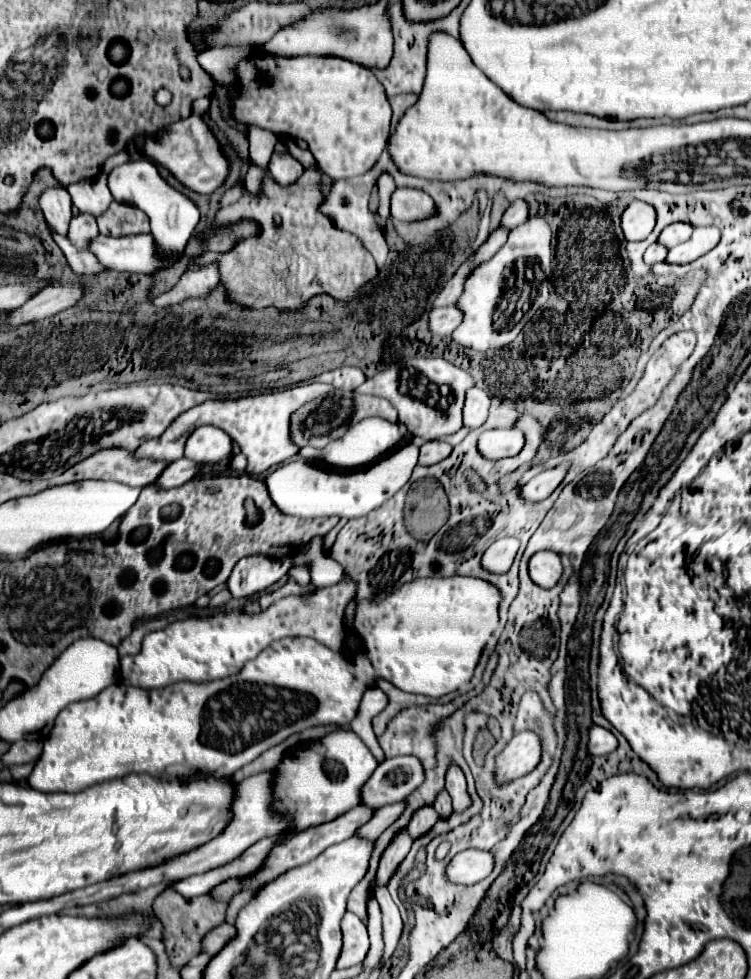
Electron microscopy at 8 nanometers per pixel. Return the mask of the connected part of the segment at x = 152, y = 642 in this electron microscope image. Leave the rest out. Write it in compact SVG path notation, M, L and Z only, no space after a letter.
M345 574L345 580L337 586L319 588L309 598L303 598L303 596L281 598L281 600L273 602L273 606L269 606L267 610L261 610L255 614L245 612L245 610L233 610L233 612L215 612L211 616L193 616L193 618L175 620L169 626L165 626L163 630L149 632L143 638L139 654L121 656L121 668L119 668L121 678L125 684L139 686L139 688L163 688L163 686L169 686L169 684L181 682L181 680L189 680L189 682L219 680L219 678L237 674L247 660L253 660L263 648L267 648L271 642L285 638L285 636L309 636L309 638L323 642L325 646L329 646L333 650L339 650L341 642L345 638L345 622L343 622L345 608L351 600L355 600L355 596L357 596L357 584L349 574Z

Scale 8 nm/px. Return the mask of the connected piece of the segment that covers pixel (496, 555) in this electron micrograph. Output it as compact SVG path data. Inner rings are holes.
M501 538L485 550L481 564L483 564L483 568L487 568L491 572L503 574L511 568L517 550L519 550L519 540L517 538Z

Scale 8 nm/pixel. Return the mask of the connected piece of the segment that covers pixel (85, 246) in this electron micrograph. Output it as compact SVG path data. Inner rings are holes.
M77 214L73 220L71 220L71 226L69 226L69 240L81 248L81 250L89 250L89 238L95 238L99 234L97 230L97 218L93 216L87 216L87 214Z

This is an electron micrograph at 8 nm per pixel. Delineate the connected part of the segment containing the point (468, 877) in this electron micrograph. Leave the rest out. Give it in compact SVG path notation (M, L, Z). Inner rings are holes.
M469 848L459 852L447 866L447 878L457 884L475 884L485 880L495 866L495 856L489 850Z

